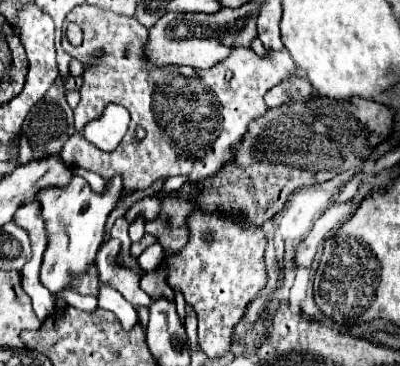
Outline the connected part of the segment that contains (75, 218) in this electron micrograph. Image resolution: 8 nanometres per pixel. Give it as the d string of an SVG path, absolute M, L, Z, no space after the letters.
M113 175L107 183L103 193L93 191L85 179L73 177L67 187L45 187L37 191L35 199L41 203L43 219L49 233L49 245L43 257L39 281L51 293L59 293L61 289L71 287L71 279L79 273L85 273L89 265L95 261L95 253L103 243L105 223L111 211L117 207L123 195L123 177Z

